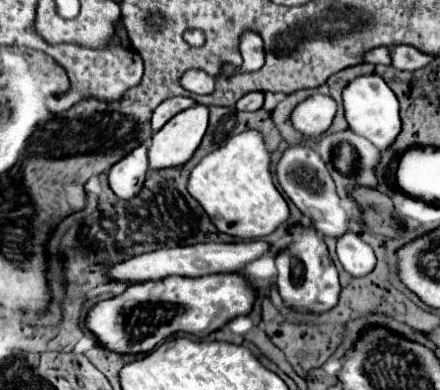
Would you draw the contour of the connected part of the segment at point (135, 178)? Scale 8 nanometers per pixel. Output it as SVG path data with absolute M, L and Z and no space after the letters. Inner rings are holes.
M147 144L137 146L133 154L127 154L121 162L117 162L109 172L109 186L121 200L135 198L145 184L145 176L149 170Z

